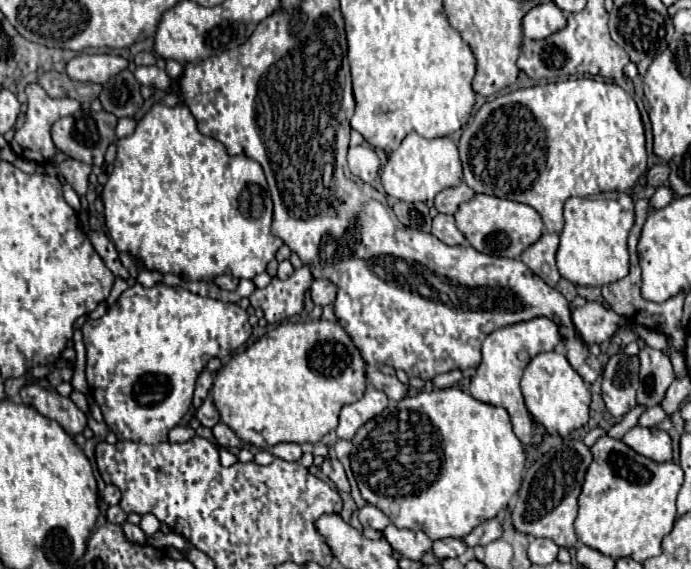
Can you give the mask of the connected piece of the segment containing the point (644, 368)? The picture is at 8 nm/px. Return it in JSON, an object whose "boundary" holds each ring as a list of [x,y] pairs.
{"boundary":[[[645,346],[639,352],[641,358],[641,370],[639,370],[639,392],[637,392],[637,404],[651,408],[661,404],[665,398],[667,388],[675,380],[675,372],[671,366],[671,360],[649,346]]]}

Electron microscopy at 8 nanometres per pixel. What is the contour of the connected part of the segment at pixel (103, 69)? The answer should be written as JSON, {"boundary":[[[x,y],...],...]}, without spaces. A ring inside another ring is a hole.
{"boundary":[[[79,54],[67,64],[67,76],[79,82],[97,82],[105,84],[111,76],[117,76],[121,70],[127,68],[127,60],[113,54]]]}

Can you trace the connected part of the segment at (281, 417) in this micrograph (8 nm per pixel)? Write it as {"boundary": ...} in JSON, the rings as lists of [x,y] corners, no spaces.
{"boundary":[[[309,320],[309,322],[297,322],[297,324],[283,322],[283,324],[275,326],[267,334],[263,334],[253,346],[249,346],[243,352],[235,354],[221,370],[217,370],[217,374],[213,378],[213,386],[211,386],[211,396],[213,396],[215,408],[219,410],[221,422],[227,424],[239,436],[241,442],[263,448],[263,450],[271,448],[271,446],[275,446],[279,442],[295,442],[295,444],[305,444],[305,442],[315,444],[315,442],[319,442],[325,434],[329,434],[331,430],[337,428],[337,416],[339,416],[341,408],[345,404],[353,404],[355,400],[361,400],[363,392],[365,392],[365,362],[363,362],[359,350],[355,348],[351,338],[343,332],[343,328],[337,322],[327,322],[327,320]]]}

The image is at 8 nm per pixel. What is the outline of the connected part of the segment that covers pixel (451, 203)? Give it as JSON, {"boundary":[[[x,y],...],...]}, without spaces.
{"boundary":[[[461,182],[459,186],[445,188],[443,192],[439,192],[439,194],[435,196],[433,204],[435,204],[437,212],[443,212],[443,214],[455,214],[457,206],[459,206],[461,202],[471,200],[473,194],[475,194],[475,192],[473,192],[465,182]]]}

